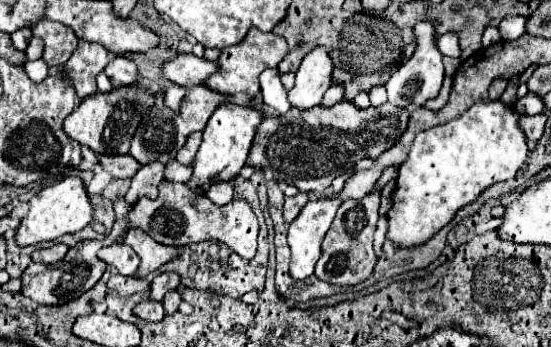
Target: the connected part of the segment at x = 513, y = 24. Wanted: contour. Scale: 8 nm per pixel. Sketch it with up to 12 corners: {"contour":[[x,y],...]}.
{"contour":[[508,16],[499,24],[501,39],[512,41],[524,34],[522,16]]}

